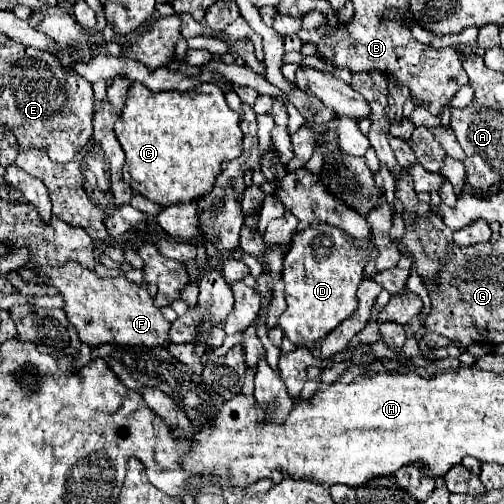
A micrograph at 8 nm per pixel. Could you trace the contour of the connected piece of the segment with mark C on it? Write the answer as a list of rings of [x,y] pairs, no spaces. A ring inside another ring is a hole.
[[[132,83],[126,95],[126,107],[122,119],[114,125],[114,133],[122,145],[126,162],[122,169],[124,182],[152,203],[162,207],[194,201],[212,191],[216,177],[222,173],[222,163],[236,159],[242,153],[242,129],[240,117],[232,111],[224,95],[214,83],[200,83],[190,91],[162,91],[152,93],[142,83]]]

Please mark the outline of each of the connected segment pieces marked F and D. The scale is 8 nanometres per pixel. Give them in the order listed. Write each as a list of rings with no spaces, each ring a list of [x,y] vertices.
[[[68,261],[60,267],[22,267],[18,273],[28,283],[54,285],[60,291],[64,297],[64,313],[70,325],[78,331],[80,341],[90,347],[104,343],[158,347],[168,343],[170,323],[154,307],[154,293],[148,285],[130,283],[126,277],[100,277],[76,261]]]
[[[328,223],[296,231],[284,257],[282,281],[286,283],[288,307],[278,319],[284,335],[296,347],[310,347],[350,317],[358,309],[356,291],[364,279],[364,267],[377,256],[378,250],[371,241],[358,241]]]

